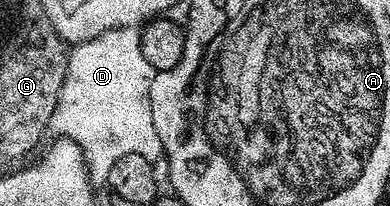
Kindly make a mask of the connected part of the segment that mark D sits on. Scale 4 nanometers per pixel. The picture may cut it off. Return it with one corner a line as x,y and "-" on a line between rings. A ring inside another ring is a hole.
127,25
102,31
94,39
71,46
50,129
57,138
73,141
81,149
93,186
107,186
110,167
122,155
142,155
153,163
161,160
162,139
154,131
150,111
153,76
150,63
142,56
139,28

